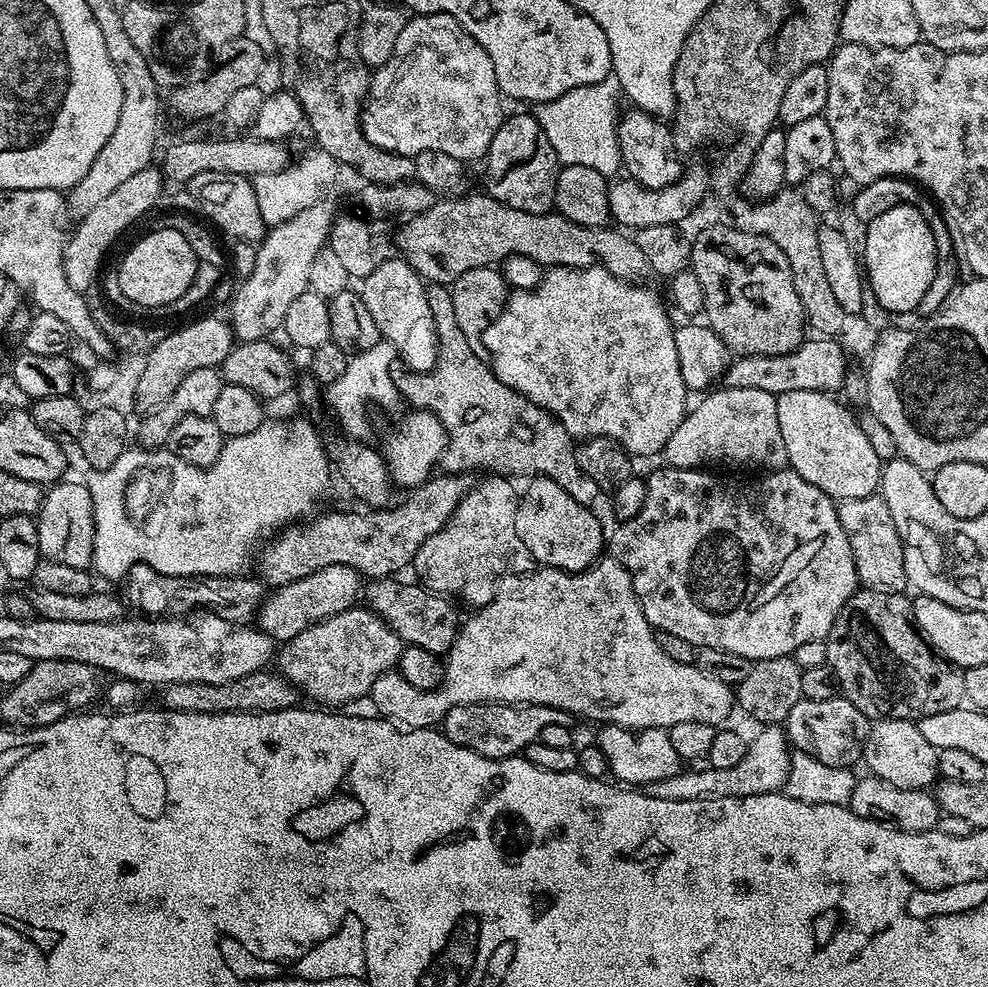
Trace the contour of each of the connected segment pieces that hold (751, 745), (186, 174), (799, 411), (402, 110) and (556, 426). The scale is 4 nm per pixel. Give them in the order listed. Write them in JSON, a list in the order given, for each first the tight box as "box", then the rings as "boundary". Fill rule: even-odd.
[{"box":[642,726,792,800],"boundary":[[[764,726],[759,730],[761,732],[756,737],[753,735],[749,739],[746,758],[742,758],[738,766],[730,766],[730,770],[696,766],[693,772],[682,770],[674,774],[674,778],[662,778],[662,782],[643,785],[642,791],[650,798],[667,800],[710,800],[713,796],[753,796],[781,791],[792,761],[785,729],[780,726]]]},{"box":[162,134,290,186],"boundary":[[[234,134],[230,140],[180,140],[172,144],[164,152],[162,175],[165,181],[172,180],[180,186],[187,185],[194,174],[210,174],[225,172],[226,174],[242,174],[255,178],[262,174],[282,170],[290,163],[290,155],[279,140],[259,140],[251,134]]]},{"box":[776,390,882,502],"boundary":[[[790,390],[790,394],[776,397],[778,426],[782,430],[782,442],[786,442],[788,468],[797,472],[806,482],[810,482],[810,486],[818,486],[818,490],[822,490],[837,502],[866,500],[879,489],[882,461],[878,458],[878,454],[874,454],[870,438],[862,434],[859,419],[855,415],[851,416],[847,412],[849,409],[839,399],[837,400],[827,392],[810,390]]]},{"box":[360,12,506,162],"boundary":[[[435,12],[429,16],[416,14],[408,19],[406,26],[402,26],[402,34],[398,34],[398,43],[394,45],[394,54],[390,54],[390,58],[386,58],[382,67],[371,73],[368,82],[368,95],[360,110],[360,125],[366,138],[382,150],[390,150],[413,158],[422,154],[422,150],[442,150],[442,154],[450,154],[450,158],[458,158],[462,162],[476,159],[479,161],[487,156],[490,142],[494,142],[498,138],[499,132],[496,131],[499,130],[500,124],[502,128],[505,123],[506,111],[504,112],[503,103],[505,104],[505,101],[502,99],[502,93],[494,74],[494,62],[490,62],[490,54],[486,54],[486,50],[482,50],[482,46],[478,46],[474,37],[456,19],[445,12]]]},{"box":[390,284,602,505],"boundary":[[[428,284],[428,293],[426,294],[426,302],[430,302],[430,314],[434,314],[434,330],[436,331],[436,365],[429,372],[412,372],[406,368],[402,361],[398,358],[390,366],[390,379],[394,382],[397,393],[402,397],[405,396],[409,400],[413,409],[422,412],[432,412],[442,422],[442,426],[448,435],[448,443],[444,445],[444,453],[440,455],[439,467],[448,474],[476,474],[481,468],[484,474],[503,474],[508,478],[517,478],[516,476],[524,476],[523,478],[535,478],[538,476],[549,476],[554,482],[558,482],[558,486],[562,486],[562,490],[566,490],[566,494],[570,494],[570,498],[574,498],[574,502],[582,502],[583,504],[595,505],[595,500],[602,496],[602,490],[598,486],[598,482],[594,482],[582,470],[582,466],[578,466],[578,458],[576,457],[576,444],[574,438],[560,425],[560,421],[555,416],[551,416],[542,406],[538,406],[534,402],[530,402],[530,398],[526,398],[521,392],[515,392],[510,386],[506,386],[503,382],[492,373],[489,361],[485,359],[481,353],[475,352],[470,346],[470,342],[466,338],[466,334],[462,334],[462,330],[458,327],[454,315],[454,302],[452,293],[443,284]]]}]

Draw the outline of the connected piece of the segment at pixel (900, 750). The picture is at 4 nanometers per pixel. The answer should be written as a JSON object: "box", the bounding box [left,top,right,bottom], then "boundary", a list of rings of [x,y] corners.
{"box":[863,720,937,789],"boundary":[[[877,720],[868,729],[868,741],[864,747],[863,763],[868,763],[867,771],[873,776],[882,778],[899,788],[923,788],[931,789],[937,783],[936,771],[937,748],[930,746],[926,738],[922,738],[922,730],[919,723],[911,720]]]}

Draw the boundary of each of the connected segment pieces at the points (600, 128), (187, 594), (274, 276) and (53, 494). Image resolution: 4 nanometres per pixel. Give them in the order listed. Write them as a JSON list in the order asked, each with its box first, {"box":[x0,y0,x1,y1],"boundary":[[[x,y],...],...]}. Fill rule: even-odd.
[{"box":[534,74,622,178],"boundary":[[[609,74],[602,78],[602,82],[578,86],[550,102],[535,105],[534,115],[539,131],[544,131],[541,132],[543,139],[554,146],[557,158],[564,158],[567,152],[597,152],[597,156],[576,156],[574,162],[578,166],[590,166],[590,170],[598,170],[605,178],[612,178],[622,168],[616,133],[616,103],[619,100],[622,100],[620,83],[616,76]]]},{"box":[122,564,266,624],"boundary":[[[135,564],[123,578],[122,596],[127,607],[129,604],[137,608],[140,611],[137,613],[148,618],[184,618],[199,610],[218,614],[218,618],[226,618],[226,622],[242,624],[251,621],[259,613],[266,595],[263,579],[253,576],[171,576],[158,574],[158,570],[149,564]]]},{"box":[230,198,338,341],"boundary":[[[325,198],[314,206],[306,206],[302,214],[294,214],[294,218],[273,224],[265,231],[257,247],[254,270],[239,281],[240,289],[232,300],[230,323],[237,341],[271,337],[271,332],[283,325],[286,310],[294,303],[294,298],[308,291],[310,262],[314,262],[314,254],[329,243],[332,224],[338,217],[338,210],[330,201]]]},{"box":[34,479,94,569],"boundary":[[[61,479],[44,493],[44,501],[34,519],[38,546],[43,559],[62,562],[62,566],[87,569],[94,554],[94,498],[87,483]]]}]

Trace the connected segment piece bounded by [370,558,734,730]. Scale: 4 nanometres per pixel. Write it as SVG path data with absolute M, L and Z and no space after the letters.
M601 558L596 561L595 564L590 568L584 569L582 572L563 572L560 568L550 568L547 566L537 567L535 570L530 572L517 572L515 574L509 574L507 576L501 576L500 580L496 584L496 592L492 596L490 603L485 604L483 608L473 611L472 617L465 619L461 623L459 632L456 633L456 641L450 646L450 650L446 653L446 659L444 660L444 677L442 682L434 690L418 690L418 686L410 686L410 682L406 682L406 678L402 678L402 674L398 670L390 672L383 672L378 679L374 682L370 693L370 701L376 707L375 715L385 720L395 722L397 725L403 726L404 728L436 728L444 719L446 714L450 710L454 710L454 706L470 706L471 704L541 704L542 706L550 706L551 708L557 708L563 712L571 712L573 717L580 718L585 716L588 720L600 720L604 724L617 724L623 728L635 728L637 730L642 728L663 728L665 730L673 728L678 722L706 722L707 724L714 724L717 726L723 725L724 720L728 715L731 714L732 708L734 712L734 688L733 685L727 684L726 682L719 681L718 678L712 677L710 674L703 672L702 669L698 668L696 664L683 664L678 662L674 658L670 658L670 654L666 654L666 650L662 650L662 646L658 646L656 641L656 632L653 629L652 623L644 617L644 611L642 606L638 602L638 598L634 594L632 589L632 579L628 571L618 563L617 560L611 558Z

